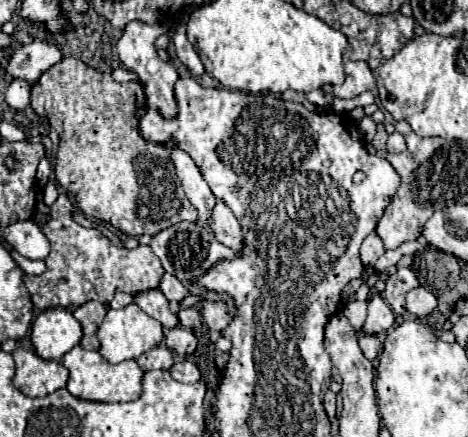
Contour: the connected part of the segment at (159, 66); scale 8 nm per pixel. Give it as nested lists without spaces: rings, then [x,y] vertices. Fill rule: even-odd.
[[[132,21],[126,25],[124,29],[124,35],[120,37],[116,49],[118,49],[118,55],[120,55],[120,61],[124,63],[126,69],[130,71],[136,71],[140,75],[140,83],[144,87],[144,93],[146,93],[146,99],[148,99],[148,107],[156,109],[162,117],[176,117],[176,99],[174,99],[174,83],[178,81],[178,73],[176,69],[162,61],[156,53],[156,39],[158,35],[166,33],[168,27],[162,25],[162,23],[156,23],[156,25],[146,25],[146,23],[140,23],[140,21]]]

